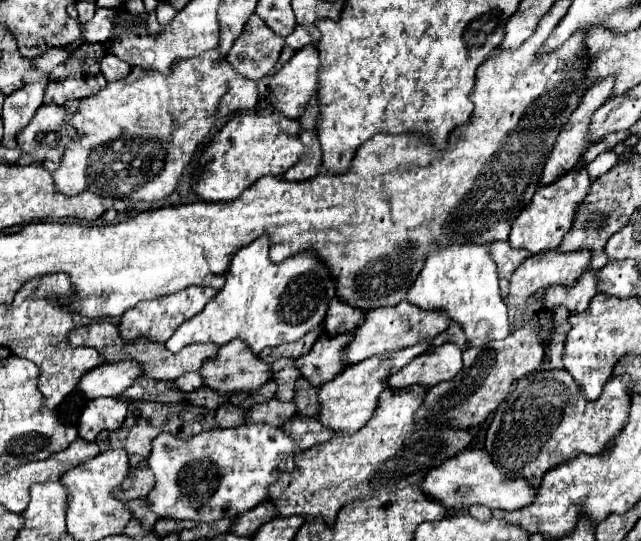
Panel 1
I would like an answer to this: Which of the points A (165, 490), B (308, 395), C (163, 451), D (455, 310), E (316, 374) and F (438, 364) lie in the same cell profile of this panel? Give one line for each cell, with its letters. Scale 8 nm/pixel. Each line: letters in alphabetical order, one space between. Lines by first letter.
A C
B
D
E
F

